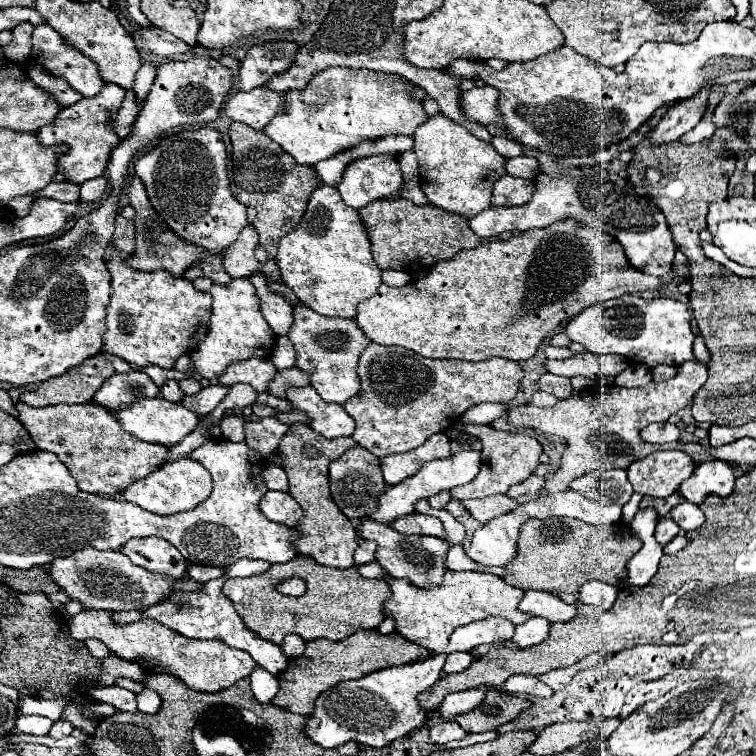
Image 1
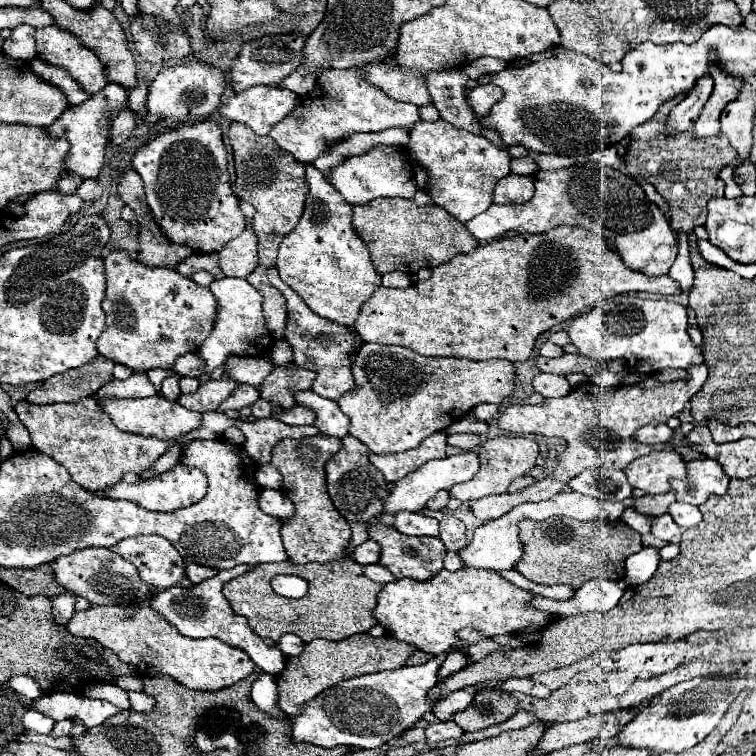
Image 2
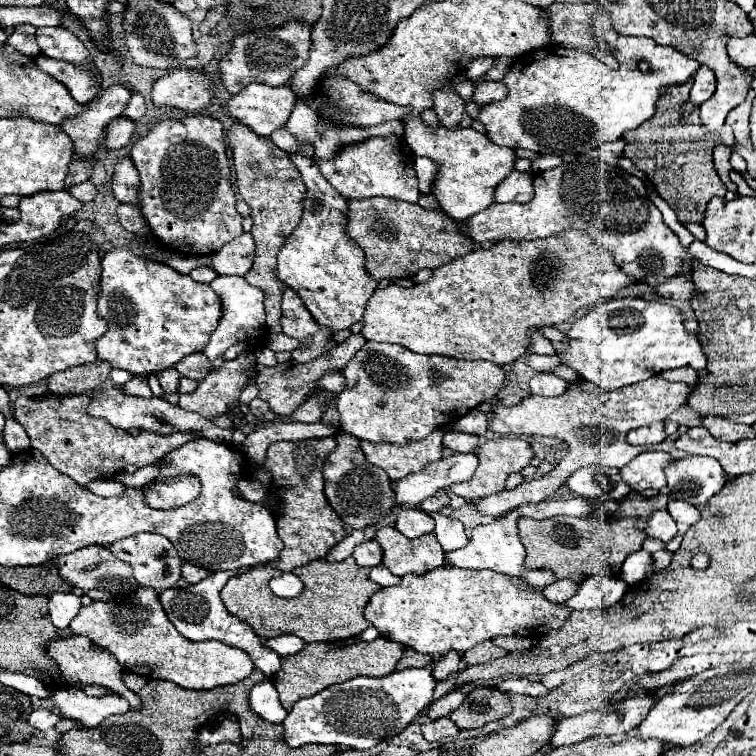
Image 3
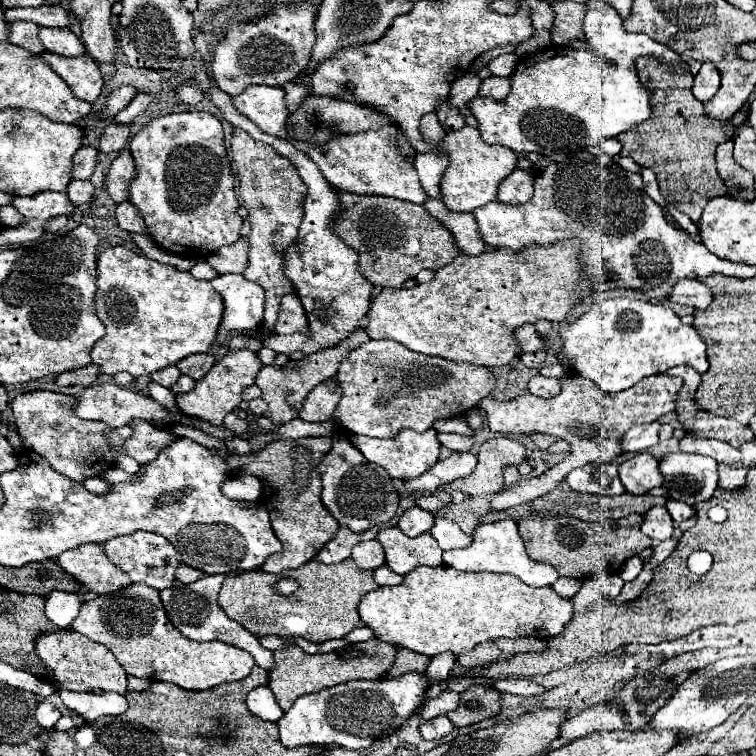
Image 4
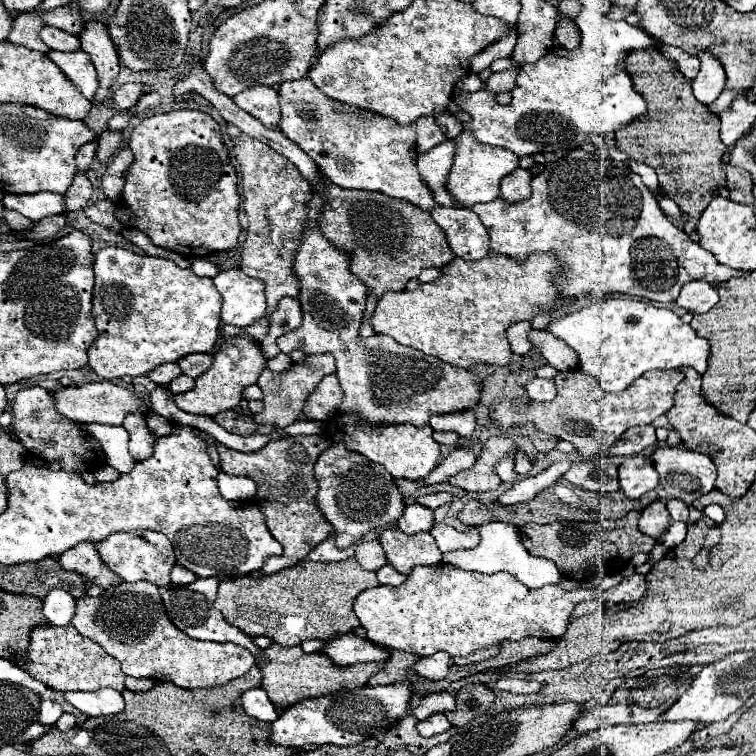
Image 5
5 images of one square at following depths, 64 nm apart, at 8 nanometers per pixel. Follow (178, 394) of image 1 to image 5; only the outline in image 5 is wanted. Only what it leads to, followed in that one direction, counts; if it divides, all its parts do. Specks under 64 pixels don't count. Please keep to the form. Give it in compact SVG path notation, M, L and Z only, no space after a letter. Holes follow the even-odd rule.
M162 364L160 368L156 368L156 372L150 372L148 378L158 384L158 386L168 386L172 380L176 380L180 376L180 366L178 364Z

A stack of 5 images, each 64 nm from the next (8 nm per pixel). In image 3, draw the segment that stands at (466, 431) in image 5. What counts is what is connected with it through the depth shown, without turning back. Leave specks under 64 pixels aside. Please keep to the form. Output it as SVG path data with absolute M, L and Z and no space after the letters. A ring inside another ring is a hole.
M434 430L424 440L412 442L406 448L396 446L372 446L368 442L362 442L362 450L366 454L366 460L378 468L382 468L390 480L398 480L400 476L408 476L420 468L424 468L430 462L436 462L442 458L442 436L444 430Z

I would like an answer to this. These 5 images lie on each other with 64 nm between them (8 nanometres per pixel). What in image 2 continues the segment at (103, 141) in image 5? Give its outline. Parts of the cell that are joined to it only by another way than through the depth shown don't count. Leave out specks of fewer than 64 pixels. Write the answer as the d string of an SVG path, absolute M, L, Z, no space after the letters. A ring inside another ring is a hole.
M124 106L124 108L118 112L116 120L112 122L112 144L118 144L118 146L124 144L124 142L132 136L134 128L136 128L134 112L132 112L128 106Z

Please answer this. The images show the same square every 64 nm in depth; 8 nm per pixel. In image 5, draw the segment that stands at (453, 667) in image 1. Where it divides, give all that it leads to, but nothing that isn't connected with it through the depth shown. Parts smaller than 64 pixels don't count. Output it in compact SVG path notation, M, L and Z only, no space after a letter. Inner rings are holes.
M436 652L434 656L426 656L416 664L416 672L428 680L442 680L448 674L452 660L446 652Z

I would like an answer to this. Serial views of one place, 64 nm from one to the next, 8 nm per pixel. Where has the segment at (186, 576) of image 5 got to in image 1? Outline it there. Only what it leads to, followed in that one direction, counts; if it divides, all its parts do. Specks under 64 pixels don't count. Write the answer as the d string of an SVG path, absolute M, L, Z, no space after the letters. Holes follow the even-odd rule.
M192 564L192 566L188 568L190 578L194 578L194 580L200 582L200 584L224 576L224 572L226 572L224 568L214 568L214 566L196 566L196 564Z

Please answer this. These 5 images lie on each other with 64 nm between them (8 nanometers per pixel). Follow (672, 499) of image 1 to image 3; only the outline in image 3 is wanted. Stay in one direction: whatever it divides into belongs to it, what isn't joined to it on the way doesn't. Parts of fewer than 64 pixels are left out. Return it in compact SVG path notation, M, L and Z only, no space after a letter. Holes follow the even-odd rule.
M638 492L628 494L624 500L620 500L620 510L616 512L618 518L622 516L644 516L648 518L650 514L654 514L656 510L664 510L670 502L670 494L656 494L656 496L642 496Z

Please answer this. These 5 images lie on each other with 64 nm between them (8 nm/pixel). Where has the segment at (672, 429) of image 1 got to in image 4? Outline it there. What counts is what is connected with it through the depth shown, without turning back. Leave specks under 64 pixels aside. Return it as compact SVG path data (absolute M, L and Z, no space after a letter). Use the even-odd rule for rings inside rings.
M652 422L652 424L642 424L642 426L630 428L622 436L624 450L636 454L636 452L644 452L646 448L658 444L658 430L660 430L660 422Z

